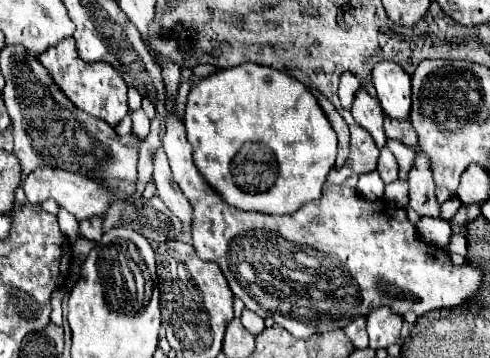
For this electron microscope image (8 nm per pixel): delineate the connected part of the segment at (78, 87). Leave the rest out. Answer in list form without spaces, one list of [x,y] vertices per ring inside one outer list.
[[[67,38],[65,42],[45,50],[39,54],[39,60],[53,74],[53,80],[61,86],[61,90],[65,90],[77,108],[97,116],[113,127],[127,116],[127,86],[121,82],[121,74],[117,74],[113,66],[105,66],[105,62],[83,62],[77,54],[75,38]]]

